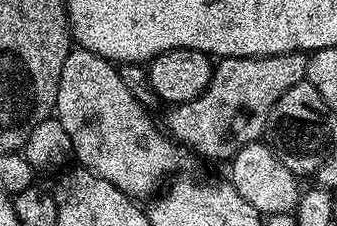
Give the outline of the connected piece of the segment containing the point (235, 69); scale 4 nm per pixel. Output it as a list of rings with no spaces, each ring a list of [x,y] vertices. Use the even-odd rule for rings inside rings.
[[[299,51],[258,59],[222,58],[214,66],[211,81],[199,97],[168,108],[164,130],[182,147],[190,152],[198,151],[205,159],[232,160],[236,151],[248,143],[258,142],[266,134],[275,101],[279,101],[291,85],[305,79],[308,64],[308,58]]]

